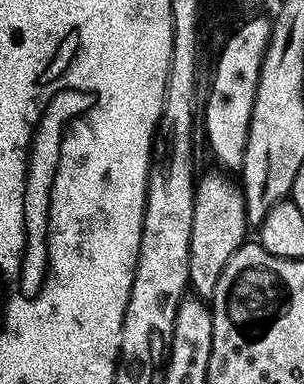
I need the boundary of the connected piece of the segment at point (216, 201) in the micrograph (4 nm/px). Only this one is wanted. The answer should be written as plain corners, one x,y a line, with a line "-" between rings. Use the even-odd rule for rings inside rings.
219,169
214,170
208,175
198,176
193,205
193,233
189,237
187,282
190,290
204,301
209,301
215,296
217,281
221,281
221,273
225,273
229,257
233,257
235,250
243,246
249,230
242,186
227,176
230,174

